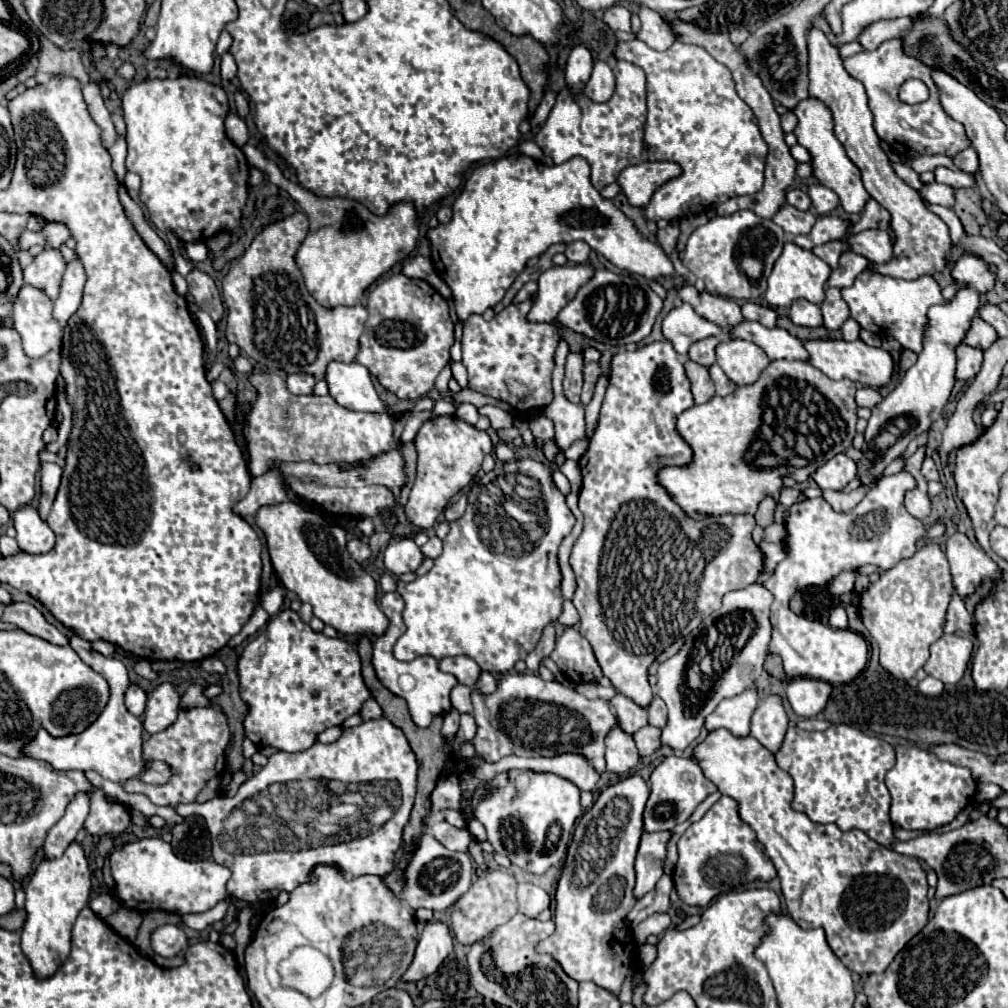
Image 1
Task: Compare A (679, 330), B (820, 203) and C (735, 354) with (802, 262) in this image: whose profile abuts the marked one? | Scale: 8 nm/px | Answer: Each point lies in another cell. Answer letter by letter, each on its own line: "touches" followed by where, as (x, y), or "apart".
A: apart
B: apart
C: apart

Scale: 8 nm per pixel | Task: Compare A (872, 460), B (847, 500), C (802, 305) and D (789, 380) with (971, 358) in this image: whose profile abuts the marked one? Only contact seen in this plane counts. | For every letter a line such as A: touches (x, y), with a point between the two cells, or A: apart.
A: touches (956, 360)
B: apart
C: apart
D: apart

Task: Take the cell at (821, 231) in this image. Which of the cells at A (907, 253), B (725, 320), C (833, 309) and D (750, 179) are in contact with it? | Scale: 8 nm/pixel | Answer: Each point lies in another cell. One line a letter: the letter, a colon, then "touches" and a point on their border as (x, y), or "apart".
A: apart
B: apart
C: apart
D: apart

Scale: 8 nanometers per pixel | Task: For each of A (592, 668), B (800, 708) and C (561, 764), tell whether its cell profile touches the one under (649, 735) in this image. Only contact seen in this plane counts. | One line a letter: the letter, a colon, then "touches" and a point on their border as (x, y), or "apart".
A: apart
B: apart
C: apart

